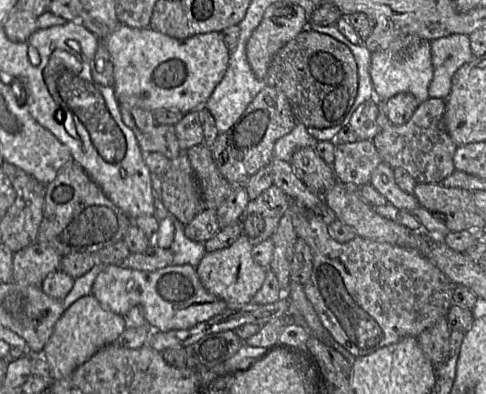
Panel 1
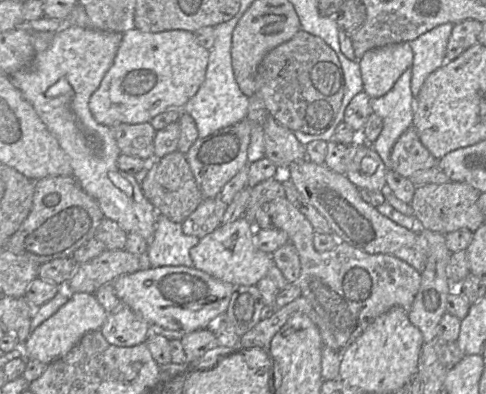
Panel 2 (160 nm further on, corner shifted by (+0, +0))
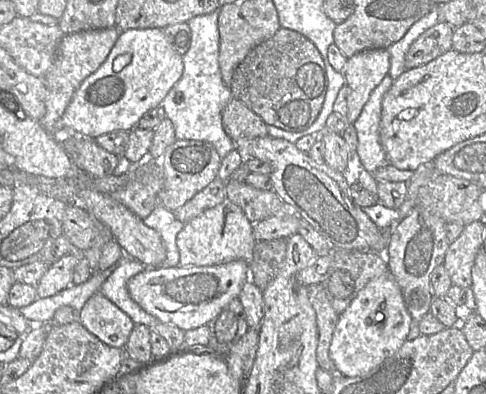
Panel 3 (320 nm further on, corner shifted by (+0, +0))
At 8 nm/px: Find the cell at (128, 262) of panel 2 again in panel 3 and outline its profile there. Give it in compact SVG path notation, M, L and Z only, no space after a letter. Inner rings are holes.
M76 251L52 263L36 285L38 298L52 296L72 284L74 269L84 251Z

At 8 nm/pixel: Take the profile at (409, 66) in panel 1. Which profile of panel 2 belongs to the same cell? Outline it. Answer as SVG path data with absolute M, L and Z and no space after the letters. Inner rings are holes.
M409 67L386 94L377 98L371 98L373 113L380 116L383 120L383 129L373 142L372 149L378 153L389 170L391 169L390 153L395 142L406 129L412 126L415 111L415 97L411 91L411 78L412 68Z

